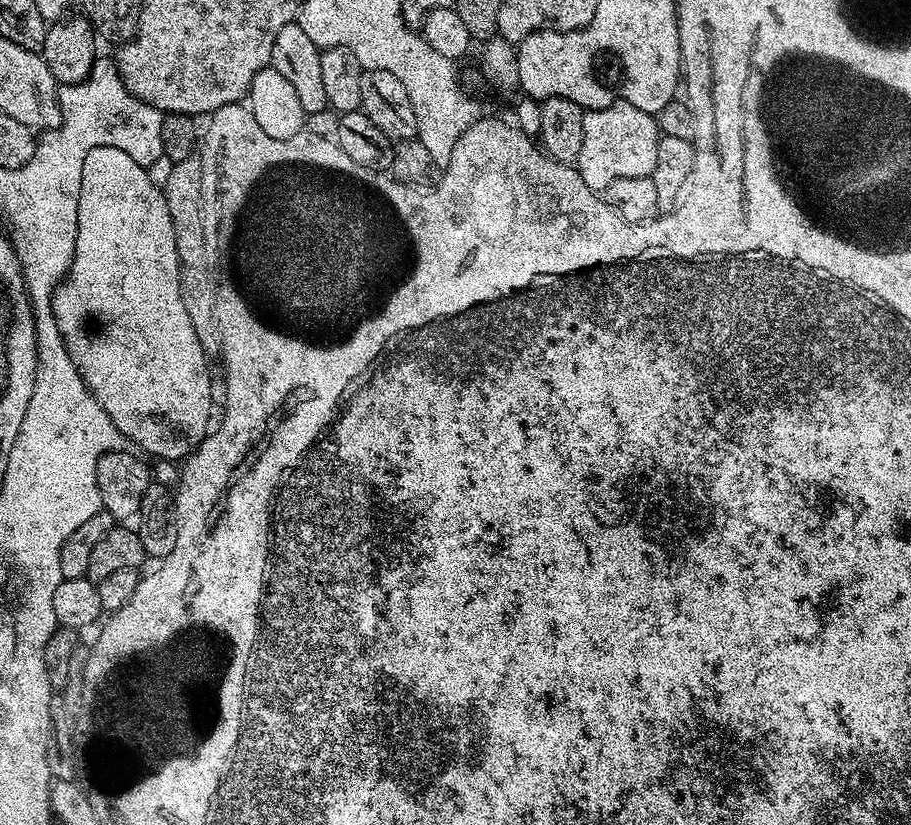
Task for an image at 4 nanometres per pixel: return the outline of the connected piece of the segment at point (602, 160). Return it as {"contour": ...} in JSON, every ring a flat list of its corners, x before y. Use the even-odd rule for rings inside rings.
{"contour":[[617,99,616,104,605,103,603,108,585,111,582,122,582,154,578,161,578,171,582,182,589,190,597,194,603,193,618,178,642,178,651,176,658,162,658,146,662,135,657,117,646,110,638,110,638,106,630,106,625,100]]}

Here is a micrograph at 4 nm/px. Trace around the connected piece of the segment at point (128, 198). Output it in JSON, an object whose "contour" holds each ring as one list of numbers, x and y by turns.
{"contour":[[115,144,92,148,90,154,82,162,82,190,80,191,80,217,78,218,78,238,72,259,72,268,64,278,63,284,52,295,54,318,58,322,58,330,62,330,64,345,74,358,74,366,82,374,86,386,94,394,94,398,106,410,110,422,118,426,125,441,129,445,137,444,141,453,149,452,160,460,180,460,191,457,192,452,200,447,210,431,212,420,212,376,208,373,209,357,202,350,202,342,198,342,198,334,194,334,194,322,190,322,190,314,186,314,186,306,182,302,180,289,180,263,178,262,178,246,174,246,174,226,170,222,170,210,166,206,162,188,155,185,148,177,147,167,135,160,133,153,127,148,118,148]]}

